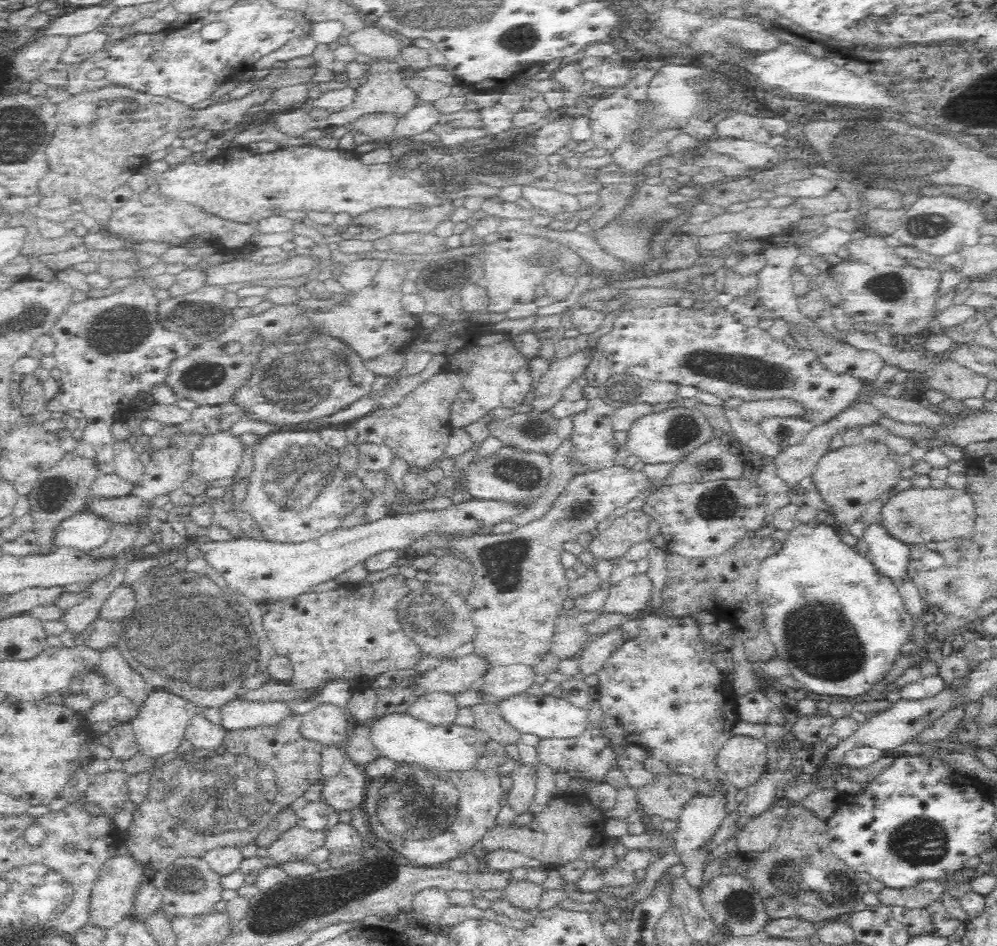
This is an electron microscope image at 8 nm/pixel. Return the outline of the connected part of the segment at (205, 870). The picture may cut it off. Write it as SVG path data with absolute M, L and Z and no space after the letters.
M182 856L176 858L168 867L150 872L148 882L161 892L158 908L165 917L202 917L214 914L216 904L222 900L224 886L220 883L220 878L219 872L204 857Z

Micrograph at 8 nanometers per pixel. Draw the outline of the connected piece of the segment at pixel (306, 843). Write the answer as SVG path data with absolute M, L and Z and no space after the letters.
M296 824L267 847L269 857L278 865L302 861L314 849L321 846L324 833L325 830L312 832Z

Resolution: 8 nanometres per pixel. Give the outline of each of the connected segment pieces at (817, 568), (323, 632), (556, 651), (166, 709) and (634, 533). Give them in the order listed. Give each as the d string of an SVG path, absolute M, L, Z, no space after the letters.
M821 518L818 521L797 521L796 524L787 531L787 538L783 542L783 548L775 554L766 558L760 566L758 574L757 598L756 603L763 609L765 616L765 625L768 629L770 640L775 646L777 657L786 662L787 672L795 678L797 684L803 687L803 693L806 694L828 694L832 696L858 696L866 693L870 688L875 688L878 683L892 668L896 656L900 653L900 647L904 642L912 638L913 622L910 613L903 605L903 598L899 591L892 584L889 578L878 576L875 566L865 557L863 551L846 545L838 535L837 529L828 518Z
M398 573L354 590L339 586L332 591L310 591L298 598L282 602L278 600L262 607L264 630L270 644L276 653L284 654L290 661L293 673L288 683L296 690L314 690L328 686L328 682L332 680L349 681L360 676L379 675L384 670L416 669L423 657L422 649L412 638L404 636L395 611L396 600L408 592L408 588L404 586L405 580Z
M561 615L553 632L549 651L558 659L577 656L579 649L589 640L586 626L577 623L575 615L571 617Z
M153 690L146 698L145 706L139 708L139 714L131 721L136 740L136 755L144 758L155 758L176 752L181 742L185 740L185 730L192 716L202 714L204 710L191 700L180 698L167 690Z
M632 510L632 512L628 512L628 514L622 516L622 518L618 516L610 527L594 537L589 544L588 550L594 557L603 559L612 559L617 554L624 554L636 544L643 543L650 522L652 522L652 517L644 510Z

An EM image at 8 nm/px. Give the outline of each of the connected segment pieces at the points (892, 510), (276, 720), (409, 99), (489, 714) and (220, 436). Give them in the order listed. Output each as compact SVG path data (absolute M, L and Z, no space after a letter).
M912 488L892 494L883 504L879 525L886 535L909 547L926 543L972 539L977 520L976 503L968 489Z
M234 699L222 708L221 725L226 731L240 731L278 725L294 714L291 704L284 700L242 703L239 699Z
M372 60L370 71L368 74L368 81L364 82L357 88L356 98L352 104L346 106L342 112L338 114L325 115L319 120L317 128L325 129L329 133L338 126L345 125L358 120L361 116L370 114L390 114L392 116L404 118L406 114L410 114L416 106L418 106L419 99L415 92L403 82L406 69L398 63L385 62L385 60Z
M500 701L470 706L476 729L486 732L495 742L518 742L518 730L502 715Z
M222 431L208 436L193 452L193 482L197 486L236 477L242 464L244 444L239 437Z

